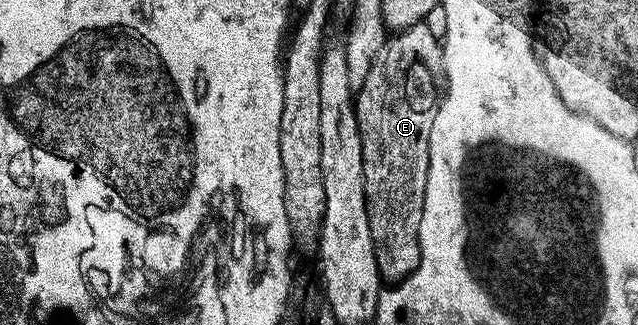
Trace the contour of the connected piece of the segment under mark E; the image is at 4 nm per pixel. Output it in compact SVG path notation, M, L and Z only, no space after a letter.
M421 21L388 37L384 46L376 53L365 82L353 98L361 136L363 191L367 201L369 232L373 236L380 279L391 284L398 284L408 278L421 260L419 229L425 221L427 205L429 132L433 128L435 113L445 90L441 38L427 25L426 21Z

